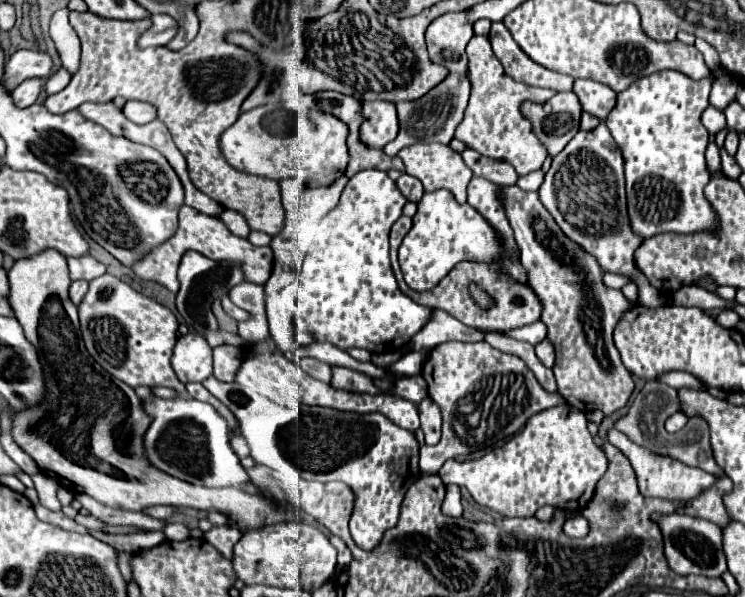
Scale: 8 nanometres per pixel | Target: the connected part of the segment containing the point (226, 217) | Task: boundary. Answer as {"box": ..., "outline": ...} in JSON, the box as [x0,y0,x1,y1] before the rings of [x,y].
{"box":[220,211,250,237],"outline":[[[224,211],[224,213],[220,215],[220,219],[222,219],[224,225],[230,229],[230,233],[234,233],[234,235],[238,235],[238,237],[248,237],[250,227],[248,227],[246,219],[244,219],[240,213],[236,213],[236,211]]]}

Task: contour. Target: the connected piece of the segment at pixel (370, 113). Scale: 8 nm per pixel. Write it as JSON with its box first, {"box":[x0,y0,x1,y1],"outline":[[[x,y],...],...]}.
{"box":[360,101,398,149],"outline":[[[362,101],[360,141],[374,149],[384,149],[398,135],[396,105],[390,101]]]}

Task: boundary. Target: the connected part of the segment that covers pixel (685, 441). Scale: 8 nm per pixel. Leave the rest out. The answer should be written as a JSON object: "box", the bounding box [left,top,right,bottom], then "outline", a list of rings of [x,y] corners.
{"box":[616,381,724,475],"outline":[[[646,381],[646,385],[642,387],[642,391],[636,395],[628,415],[624,415],[622,419],[616,421],[616,429],[622,431],[630,441],[634,441],[640,447],[650,449],[652,453],[658,455],[666,455],[674,461],[680,461],[688,467],[700,467],[712,475],[724,475],[724,471],[714,463],[712,451],[710,451],[710,435],[708,435],[708,427],[704,421],[700,419],[690,419],[690,423],[680,429],[678,433],[666,433],[664,431],[664,421],[678,411],[678,395],[676,389],[660,383],[660,381]]]}

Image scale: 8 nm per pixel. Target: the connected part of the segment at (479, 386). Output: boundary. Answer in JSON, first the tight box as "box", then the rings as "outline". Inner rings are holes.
{"box":[420,343,560,473],"outline":[[[442,343],[434,347],[432,355],[424,363],[424,379],[428,383],[428,397],[442,411],[442,439],[434,447],[420,447],[422,473],[438,473],[448,459],[454,459],[458,455],[470,455],[484,447],[494,447],[498,441],[518,433],[532,415],[560,403],[558,393],[544,393],[534,373],[526,367],[526,363],[522,363],[520,357],[500,353],[486,343]]]}

